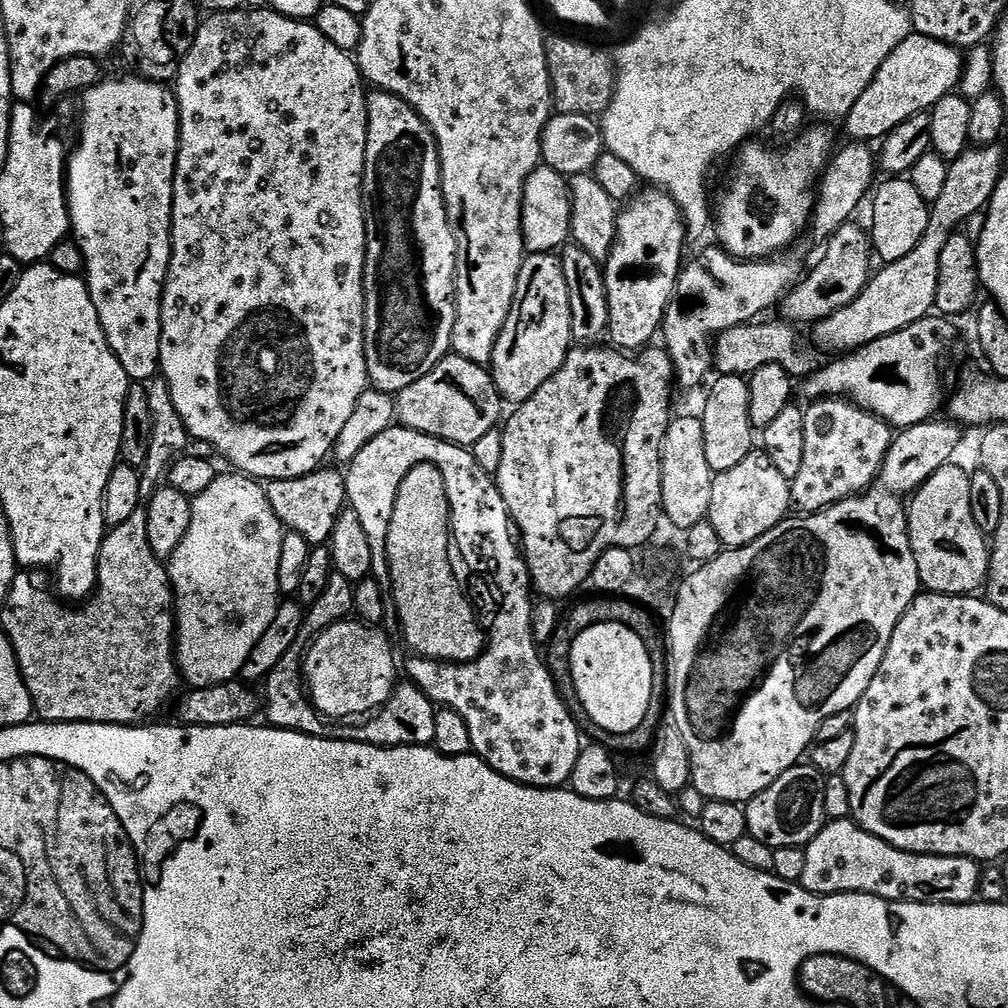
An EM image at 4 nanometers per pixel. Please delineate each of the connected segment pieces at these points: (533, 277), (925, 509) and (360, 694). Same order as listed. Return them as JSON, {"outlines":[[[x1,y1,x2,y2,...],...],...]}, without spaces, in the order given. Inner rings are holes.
{"outlines":[[[550,252,525,255,512,309,498,334,490,365,501,401,509,400,512,406,525,404,538,386,560,369,573,344,570,298,559,255]],[[953,462,942,466,926,483,921,484,912,493,906,504,908,514,908,537,914,550,914,562,918,562,920,583,927,591,941,592,947,596,967,596,976,594,985,587,988,578,988,561,990,544,982,529,974,522,974,514,970,510,971,475,963,472]],[[356,618,332,624,307,645,302,656,302,679,313,708,324,716,360,716,381,708,398,683,398,660,392,653,389,633]]]}

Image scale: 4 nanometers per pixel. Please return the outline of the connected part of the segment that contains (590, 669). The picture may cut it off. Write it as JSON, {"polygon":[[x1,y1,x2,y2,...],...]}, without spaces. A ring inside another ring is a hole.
{"polygon":[[595,624,582,630,582,634,578,634,578,638,572,643,570,666,580,705,599,728,614,734,626,734,649,719,653,711,650,689,654,686,654,670,650,666,650,654,642,638,638,638,634,630,621,624]]}

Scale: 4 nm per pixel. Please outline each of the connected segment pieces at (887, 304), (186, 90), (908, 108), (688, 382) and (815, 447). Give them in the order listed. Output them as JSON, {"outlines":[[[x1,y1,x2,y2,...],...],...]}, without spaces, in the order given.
{"outlines":[[[999,143,969,146,959,158,949,163,946,186,939,198,931,201,928,225,926,234,922,234,922,242,918,242,918,246,914,246,914,250,910,250,906,258,896,260,893,264,884,264,881,272,877,271,871,277,854,302,814,324,817,349,824,347,838,350,837,352,848,352,862,348,886,334,894,334,912,324,920,323,935,309,938,258,942,254,942,246,946,246,949,238,957,233,959,228,956,227,959,224,966,223,971,216,979,217,992,201,996,184,1005,171,1004,152,1000,147]],[[267,6,261,8,249,7,247,10,235,12,212,12,209,20,199,25,196,37,181,62,180,69,174,81,176,105,180,111,180,149,176,155,176,173,172,183,172,257,168,267,168,277,164,280,164,297,160,303,160,366,164,381,170,386,170,398,174,398,174,410,182,418,189,437,193,441,201,440,212,448,217,448,237,473,245,477,267,482,269,480,289,480,316,471,329,459,336,439,353,414,354,408,364,391,370,388,366,354,364,353,364,267,368,253,368,235,364,221,364,163,366,162,366,134,368,133,368,98,366,81,360,75,359,67,349,53,344,52,330,38,321,34,315,23,307,20,295,20,283,16,281,12,273,12]],[[910,34,882,62,878,74,870,82,866,94,850,110,846,118,848,132,853,141,883,141,902,122,914,118,919,112,928,112,942,98,953,95,964,72,961,49,946,42,938,42,929,36]],[[713,246,681,267,662,325,662,344,672,360,674,380,679,387,681,384,684,388,696,388,709,379,708,371,711,373,714,368,710,338,755,321,759,312,779,305,784,294,801,279,799,262,788,255,780,254,763,262,738,260,723,248]],[[821,398,804,408,806,450,802,467,791,481,791,503,801,513,820,512,839,500,867,492,876,482,894,439,885,420,848,398]]]}

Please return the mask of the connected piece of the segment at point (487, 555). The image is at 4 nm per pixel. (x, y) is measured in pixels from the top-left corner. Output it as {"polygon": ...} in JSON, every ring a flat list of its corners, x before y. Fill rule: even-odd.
{"polygon":[[396,424,378,434,374,440,366,444,360,454,349,463,345,473,345,497,349,507,358,514,358,520,366,536,370,539,372,578,379,582,380,588,389,589,388,560,385,554,386,538,389,534,390,519,393,517,394,502,397,500,398,486,416,465,432,463,442,474,443,483,448,485,452,502,458,512,458,540,462,552,466,554,468,562,494,574,498,586,504,592,504,612,496,620,496,628,487,633,486,645,478,659,466,664,454,664,442,660,431,660,429,656,409,655,409,660,403,661,402,668,408,671,407,679,417,684,437,706,452,708,466,722,466,730,470,730,472,752,479,756,506,778,516,780,519,784,526,784,529,788,560,788,572,779,574,762,578,762,578,754,582,747,582,733,576,723,570,718,562,698,555,688,555,682,548,673,545,657,536,653,537,642,533,638,533,607,534,596,529,578,528,564,523,553,514,554,518,548,514,539,511,517,506,510,505,500,502,498,495,482,495,477,477,464,471,449,459,444,446,443,445,440,434,438,432,435,422,434,420,431,410,430,403,425]]}

